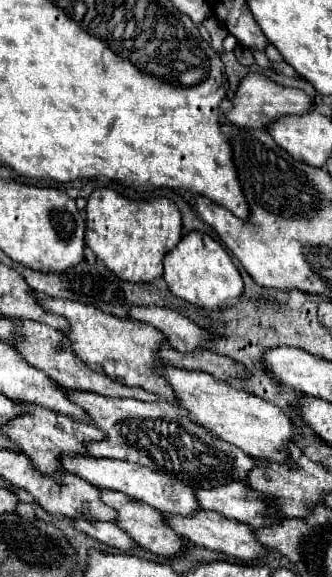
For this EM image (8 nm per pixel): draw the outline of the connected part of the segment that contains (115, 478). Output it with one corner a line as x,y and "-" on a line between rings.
63,456
59,458
59,464
63,470
87,480
89,484
97,486
97,488
107,488
107,490
119,490
125,492
127,496
145,502
153,508
157,508
163,514
191,514
199,508
191,488
179,480
173,480
161,472
155,472
147,466
141,464
133,464
127,460
111,460
111,458
93,458
93,456

